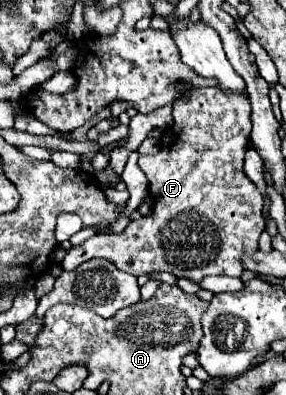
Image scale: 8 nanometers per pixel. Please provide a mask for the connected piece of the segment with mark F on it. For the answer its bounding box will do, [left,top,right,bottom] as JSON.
[60,87,266,283]

